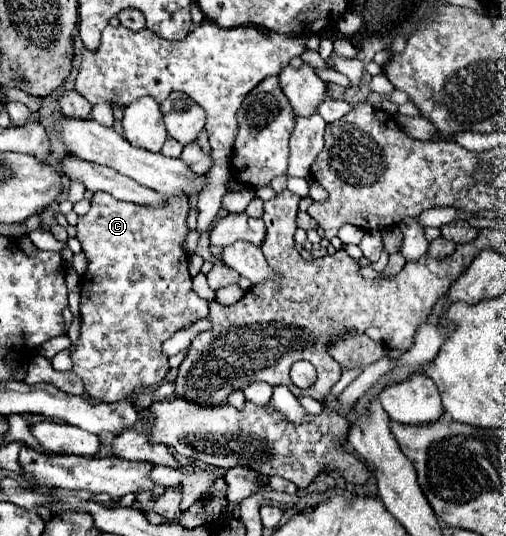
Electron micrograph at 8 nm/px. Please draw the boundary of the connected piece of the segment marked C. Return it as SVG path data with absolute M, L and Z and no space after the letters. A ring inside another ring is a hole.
M95 192L93 200L91 200L91 210L79 218L77 222L77 238L83 246L83 252L89 260L89 268L87 272L81 276L81 302L79 302L79 312L81 312L81 328L79 328L79 340L75 342L75 348L71 350L71 360L73 360L73 372L83 380L85 384L85 392L93 398L101 398L105 402L119 402L125 400L129 394L141 394L143 390L155 388L157 384L161 384L169 372L169 358L163 354L161 346L167 338L171 338L179 328L187 328L193 322L207 318L209 314L209 304L205 300L201 300L195 292L193 292L193 280L189 276L187 270L187 252L183 250L183 238L187 236L187 226L185 226L185 218L187 218L187 198L171 198L169 204L161 210L151 210L149 206L135 206L131 202L123 202L113 198L107 192Z

